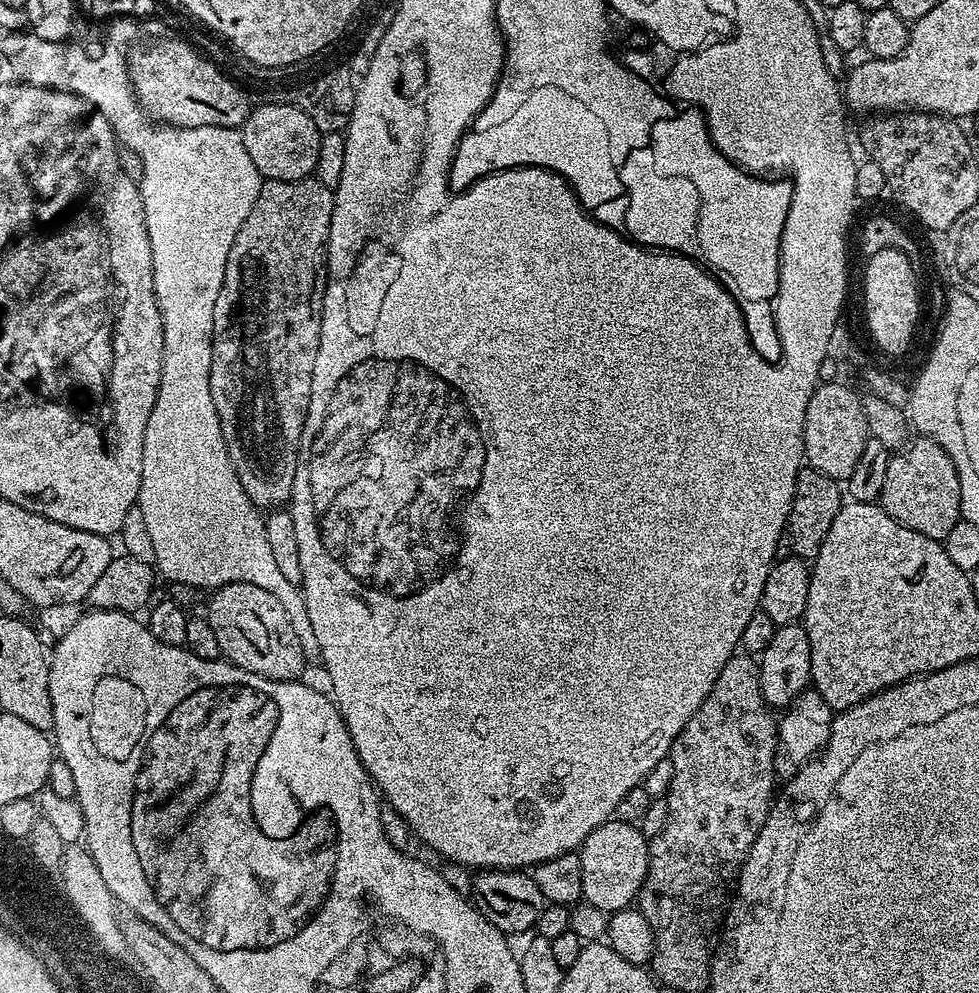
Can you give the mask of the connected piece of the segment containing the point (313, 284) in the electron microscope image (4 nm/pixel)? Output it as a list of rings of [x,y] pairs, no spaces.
[[[315,178],[298,181],[265,179],[260,185],[258,202],[254,202],[254,210],[250,210],[250,214],[246,214],[246,222],[242,222],[242,226],[234,238],[234,246],[230,246],[230,254],[226,258],[226,274],[222,278],[222,286],[218,290],[218,302],[214,302],[210,398],[214,398],[214,410],[218,410],[222,438],[226,442],[230,462],[238,474],[238,482],[242,482],[242,490],[250,498],[253,506],[261,510],[283,509],[292,499],[296,463],[300,457],[300,439],[310,406],[314,358],[318,358],[318,342],[320,341],[322,310],[324,309],[324,287],[328,285],[328,235],[330,234],[330,218],[335,205],[333,189],[322,186],[320,181]]]

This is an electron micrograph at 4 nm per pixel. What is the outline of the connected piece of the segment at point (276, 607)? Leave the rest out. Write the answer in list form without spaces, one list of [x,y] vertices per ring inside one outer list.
[[[234,582],[224,584],[215,589],[208,600],[208,613],[206,619],[210,630],[218,637],[218,646],[223,659],[230,664],[237,664],[242,670],[250,670],[254,674],[262,674],[271,680],[295,680],[303,677],[306,661],[302,652],[302,642],[294,626],[290,622],[290,614],[282,610],[282,602],[274,598],[274,594],[262,590],[262,586]]]

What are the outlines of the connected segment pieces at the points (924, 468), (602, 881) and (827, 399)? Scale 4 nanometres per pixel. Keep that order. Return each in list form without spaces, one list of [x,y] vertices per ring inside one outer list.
[[[916,438],[911,441],[903,450],[897,451],[889,459],[886,466],[886,479],[882,486],[882,494],[879,498],[879,505],[890,514],[902,526],[910,530],[918,530],[918,534],[926,534],[926,538],[934,538],[943,542],[950,530],[953,530],[956,523],[962,519],[960,514],[960,503],[962,502],[962,490],[958,482],[958,470],[954,470],[954,462],[938,442],[927,438]]]
[[[615,818],[607,820],[605,824],[598,826],[598,830],[588,835],[578,851],[582,858],[583,899],[587,903],[598,906],[598,910],[611,914],[629,907],[639,897],[642,882],[648,876],[648,840],[637,825],[627,824]]]
[[[842,382],[817,384],[814,394],[806,406],[806,422],[804,423],[804,460],[806,461],[807,467],[816,468],[822,474],[826,474],[830,477],[831,480],[835,480],[837,482],[847,481],[848,476],[850,474],[854,474],[854,466],[858,466],[858,458],[862,458],[862,450],[866,446],[868,439],[870,439],[870,435],[868,432],[866,414],[864,413],[864,406],[861,397],[859,395],[856,397],[846,385],[842,384]]]

